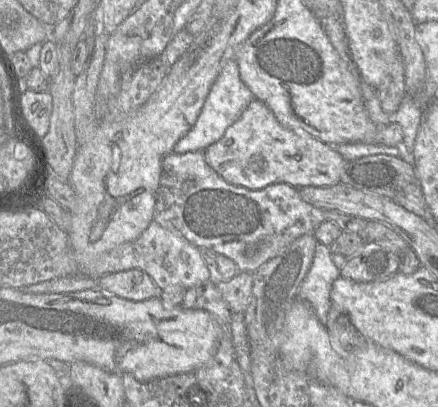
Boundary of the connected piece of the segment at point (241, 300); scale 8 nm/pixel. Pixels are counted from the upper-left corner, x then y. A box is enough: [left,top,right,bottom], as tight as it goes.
[217,272,253,313]

